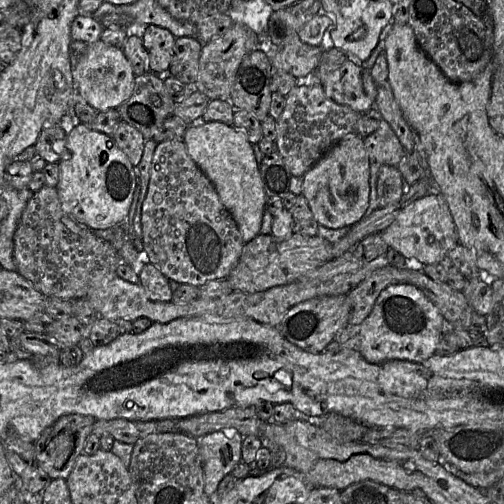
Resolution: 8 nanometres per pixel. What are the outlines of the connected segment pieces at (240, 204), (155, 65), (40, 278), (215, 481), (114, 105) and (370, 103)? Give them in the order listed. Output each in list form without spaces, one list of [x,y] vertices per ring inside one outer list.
[[[222,122],[188,126],[183,141],[191,159],[213,184],[221,202],[236,222],[244,243],[260,234],[266,193],[252,144],[241,130]]]
[[[148,25],[142,40],[148,53],[149,70],[164,79],[172,60],[176,37],[163,27]]]
[[[44,185],[34,192],[25,207],[13,237],[13,255],[17,272],[29,281],[45,297],[62,299],[85,299],[85,297],[106,284],[121,263],[119,252],[111,242],[98,237],[93,230],[79,223],[62,208],[56,187]]]
[[[223,429],[197,439],[204,471],[204,492],[211,501],[218,495],[219,482],[241,461],[243,437],[236,429]]]
[[[100,39],[94,43],[88,44],[87,52],[81,57],[75,69],[72,70],[72,76],[76,91],[85,99],[85,101],[97,111],[106,111],[109,109],[118,109],[132,95],[135,78],[132,66],[125,57],[122,49],[102,42]]]
[[[351,60],[320,80],[325,94],[336,103],[363,114],[373,109],[377,89],[369,70]]]

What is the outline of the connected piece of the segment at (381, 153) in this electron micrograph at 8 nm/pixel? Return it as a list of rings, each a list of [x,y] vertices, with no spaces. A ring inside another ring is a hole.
[[[385,120],[376,131],[363,138],[369,160],[370,191],[377,191],[378,172],[381,166],[397,166],[406,152],[395,132]]]

